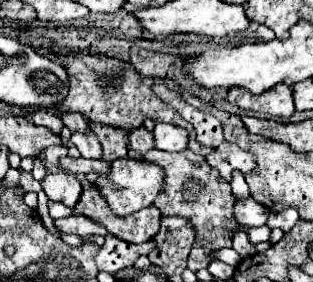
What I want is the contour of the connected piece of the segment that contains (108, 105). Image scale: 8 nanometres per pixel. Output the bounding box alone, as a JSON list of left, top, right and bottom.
[49,45,211,155]

